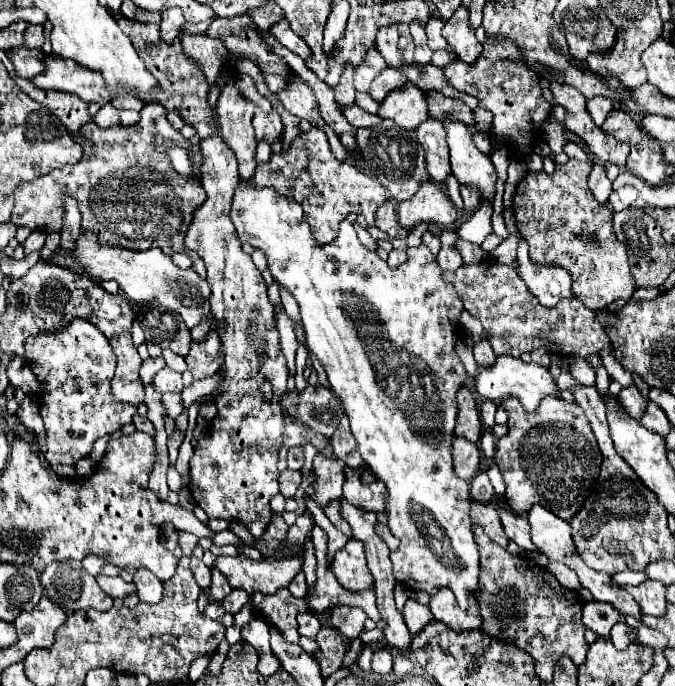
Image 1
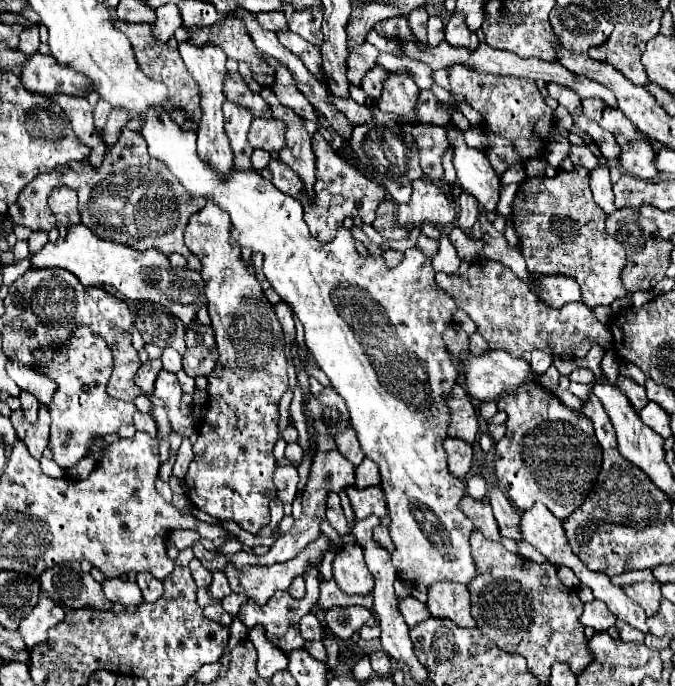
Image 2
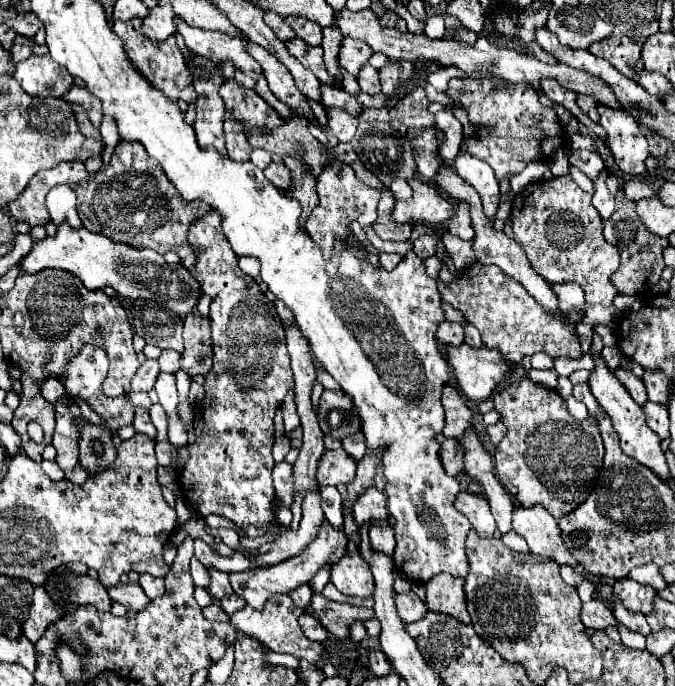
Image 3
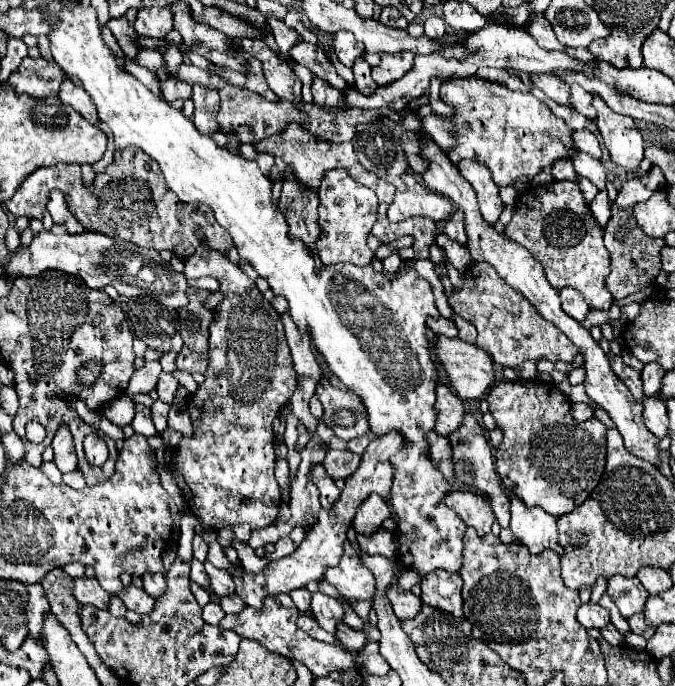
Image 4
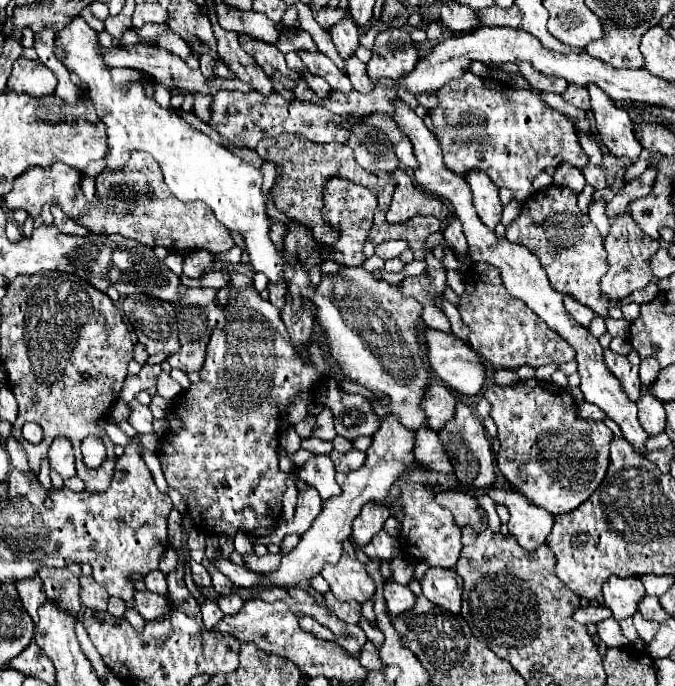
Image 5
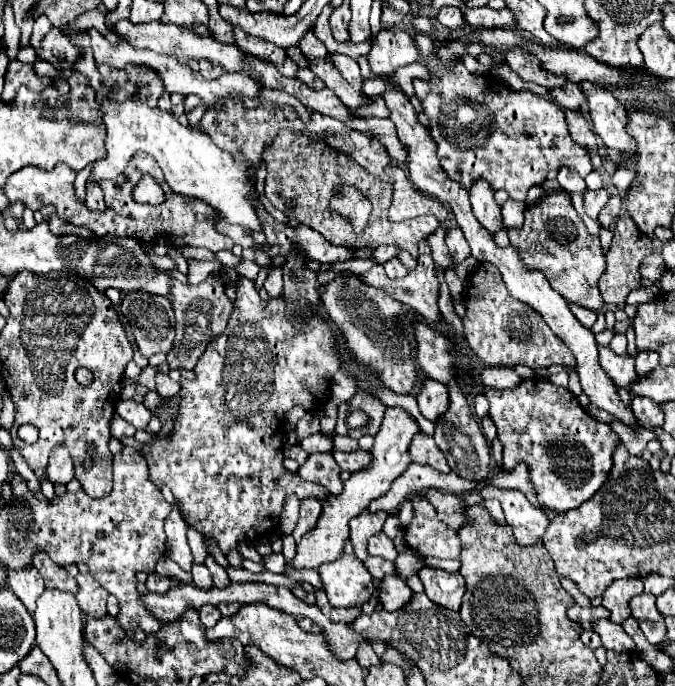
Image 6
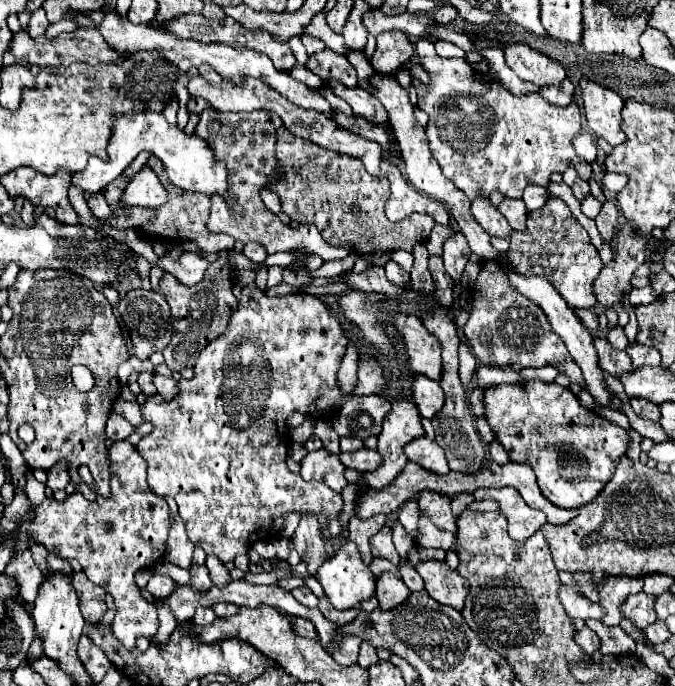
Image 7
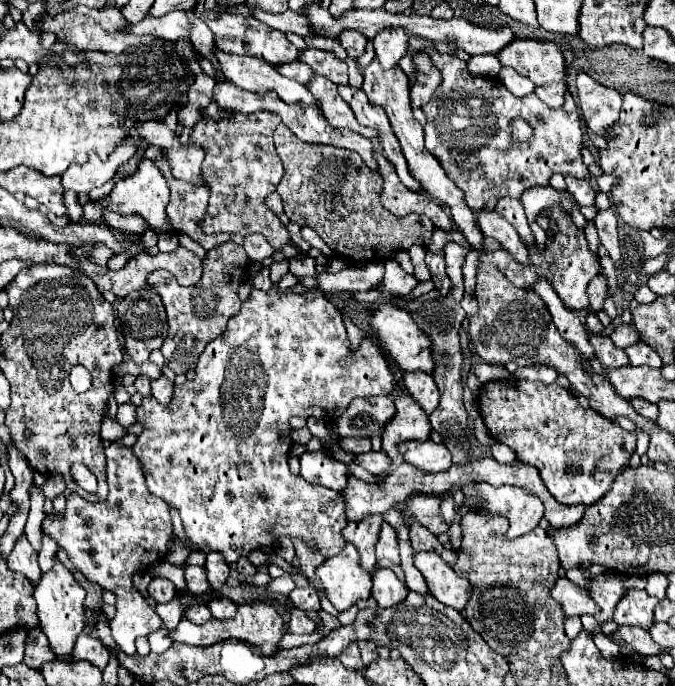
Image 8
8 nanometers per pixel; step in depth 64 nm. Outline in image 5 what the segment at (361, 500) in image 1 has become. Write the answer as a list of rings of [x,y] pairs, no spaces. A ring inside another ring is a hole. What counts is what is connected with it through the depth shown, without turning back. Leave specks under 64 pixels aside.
[[[364,504],[360,516],[352,522],[352,538],[360,550],[370,542],[370,538],[376,532],[382,530],[388,516],[390,516],[388,508],[378,504]]]

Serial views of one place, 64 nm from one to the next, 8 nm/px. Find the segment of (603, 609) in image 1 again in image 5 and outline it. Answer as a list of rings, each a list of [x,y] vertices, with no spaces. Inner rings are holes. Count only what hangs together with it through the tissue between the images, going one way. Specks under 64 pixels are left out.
[[[580,606],[578,610],[574,610],[574,620],[580,624],[588,624],[588,622],[596,624],[610,616],[612,616],[612,612],[608,612],[608,608],[604,608],[604,606],[586,606],[586,608]]]

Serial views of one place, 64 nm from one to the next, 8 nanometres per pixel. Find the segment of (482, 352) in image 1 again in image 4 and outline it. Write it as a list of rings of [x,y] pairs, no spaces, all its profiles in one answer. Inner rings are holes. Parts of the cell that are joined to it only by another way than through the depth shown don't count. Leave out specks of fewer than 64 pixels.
[[[452,314],[452,322],[456,324],[458,328],[458,338],[460,340],[466,340],[466,342],[474,342],[476,340],[476,328],[468,322],[464,322],[458,314]]]

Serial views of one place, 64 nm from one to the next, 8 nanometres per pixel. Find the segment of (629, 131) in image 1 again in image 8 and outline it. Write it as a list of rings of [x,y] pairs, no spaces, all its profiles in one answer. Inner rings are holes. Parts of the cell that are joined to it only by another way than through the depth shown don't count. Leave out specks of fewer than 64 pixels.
[[[578,72],[576,86],[578,86],[578,100],[586,126],[592,132],[604,136],[606,128],[610,128],[618,120],[622,108],[620,92],[598,84],[586,72]]]

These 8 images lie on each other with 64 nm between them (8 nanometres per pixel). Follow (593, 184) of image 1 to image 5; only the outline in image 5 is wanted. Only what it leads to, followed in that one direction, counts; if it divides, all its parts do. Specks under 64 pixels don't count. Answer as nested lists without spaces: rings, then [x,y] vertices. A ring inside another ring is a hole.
[[[596,202],[596,204],[592,204],[590,206],[590,220],[592,220],[592,224],[600,230],[600,234],[602,234],[602,238],[606,240],[606,236],[608,236],[608,230],[610,230],[610,220],[606,218],[606,214],[604,214],[604,202]]]

